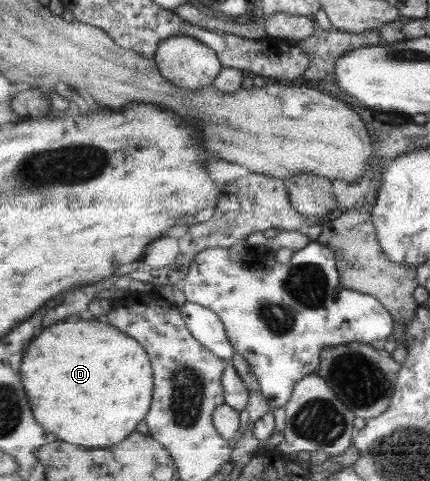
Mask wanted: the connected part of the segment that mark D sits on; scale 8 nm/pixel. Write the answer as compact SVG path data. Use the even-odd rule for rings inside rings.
M83 315L67 320L87 318L79 322L63 322L43 330L27 347L23 366L19 372L23 376L23 384L27 388L27 396L31 398L31 408L35 410L35 418L45 430L51 430L55 438L63 442L71 442L83 448L103 448L121 442L135 424L143 418L149 404L153 400L153 371L149 356L134 338L119 332L107 322Z

